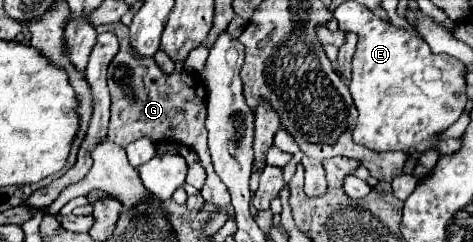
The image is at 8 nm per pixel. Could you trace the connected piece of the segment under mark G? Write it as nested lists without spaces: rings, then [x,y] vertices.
[[[121,22],[105,24],[97,28],[97,33],[111,30],[119,38],[119,52],[111,60],[107,68],[107,84],[111,92],[111,122],[107,138],[119,146],[127,146],[137,138],[151,138],[153,142],[179,142],[197,152],[203,168],[207,170],[207,182],[201,190],[203,198],[217,208],[229,206],[229,192],[225,184],[213,170],[209,146],[207,146],[207,128],[205,128],[205,86],[197,76],[189,76],[185,70],[173,72],[171,76],[163,76],[153,58],[141,60],[133,56],[129,48],[129,28]]]

